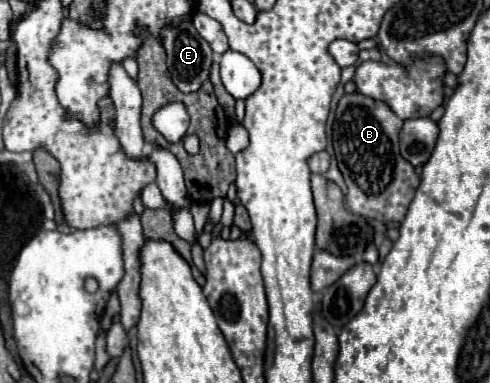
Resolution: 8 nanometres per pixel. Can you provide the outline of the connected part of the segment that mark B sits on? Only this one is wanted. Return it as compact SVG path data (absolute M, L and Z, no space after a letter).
M345 94L335 112L333 148L339 170L347 184L347 210L381 222L401 222L409 210L419 176L413 166L399 154L399 130L403 120L393 114L385 102L377 102L363 94Z

